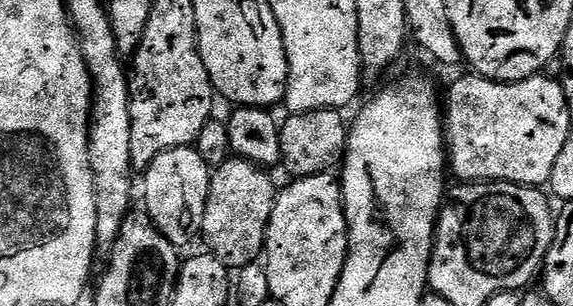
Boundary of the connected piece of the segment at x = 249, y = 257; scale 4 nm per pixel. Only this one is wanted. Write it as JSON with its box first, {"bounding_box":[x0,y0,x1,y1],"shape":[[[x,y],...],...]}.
{"bounding_box":[202,157,277,269],"shape":[[[228,157],[221,166],[214,168],[209,189],[207,212],[203,222],[202,238],[207,238],[210,254],[219,258],[228,269],[238,269],[256,262],[264,254],[267,241],[267,223],[275,208],[277,186],[270,179],[268,172],[258,163],[250,163],[248,159]]]}

